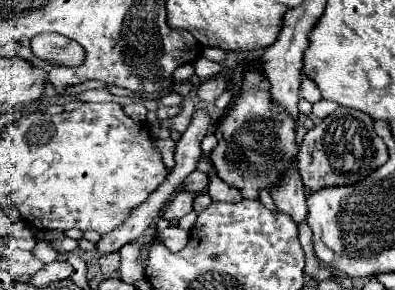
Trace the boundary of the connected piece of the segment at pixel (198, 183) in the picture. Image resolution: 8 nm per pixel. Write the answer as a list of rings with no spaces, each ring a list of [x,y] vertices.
[[[193,171],[193,173],[185,179],[185,185],[187,185],[189,191],[201,193],[201,191],[209,185],[209,175],[203,173],[203,171]]]

